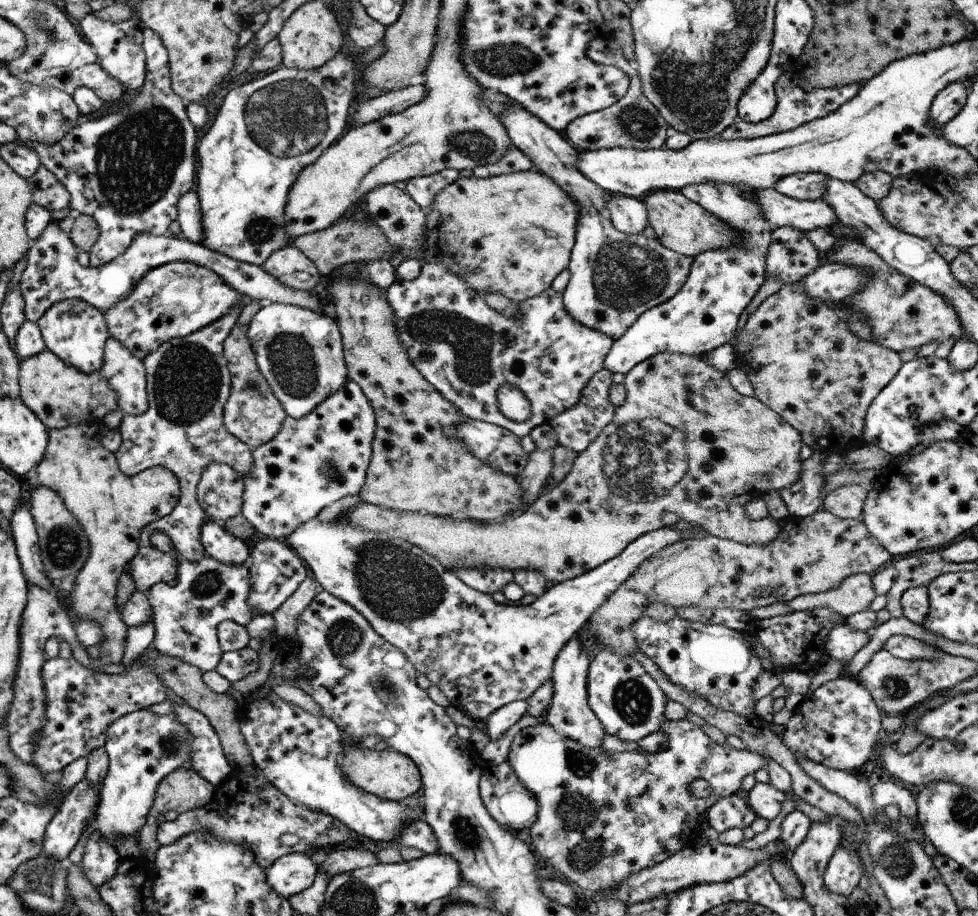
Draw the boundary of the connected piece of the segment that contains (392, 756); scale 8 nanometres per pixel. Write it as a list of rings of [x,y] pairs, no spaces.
[[[348,739],[344,741],[343,773],[352,784],[356,785],[356,788],[364,789],[364,792],[372,793],[384,800],[396,802],[409,798],[420,790],[420,786],[423,785],[420,771],[405,754],[392,749],[370,750],[360,747],[358,741]]]

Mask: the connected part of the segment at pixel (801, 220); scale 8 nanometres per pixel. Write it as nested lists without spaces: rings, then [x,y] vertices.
[[[769,188],[756,190],[756,204],[760,204],[762,216],[773,229],[792,226],[806,232],[816,228],[834,230],[840,222],[824,198],[796,200]]]

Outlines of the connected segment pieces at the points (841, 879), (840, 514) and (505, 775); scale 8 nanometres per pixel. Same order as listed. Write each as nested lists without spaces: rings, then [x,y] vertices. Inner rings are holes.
[[[838,847],[823,874],[825,888],[847,898],[859,886],[862,868],[862,860],[856,852]]]
[[[860,485],[830,491],[823,505],[826,511],[841,519],[860,519],[868,490]]]
[[[507,760],[494,764],[484,764],[482,776],[479,780],[480,798],[490,813],[490,816],[506,829],[518,832],[524,828],[530,828],[536,822],[538,816],[538,800],[518,780],[516,773],[512,770]]]

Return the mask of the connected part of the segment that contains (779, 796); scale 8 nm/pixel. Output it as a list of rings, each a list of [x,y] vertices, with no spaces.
[[[754,782],[753,788],[745,795],[747,804],[757,817],[774,821],[782,811],[783,793],[770,783]]]

